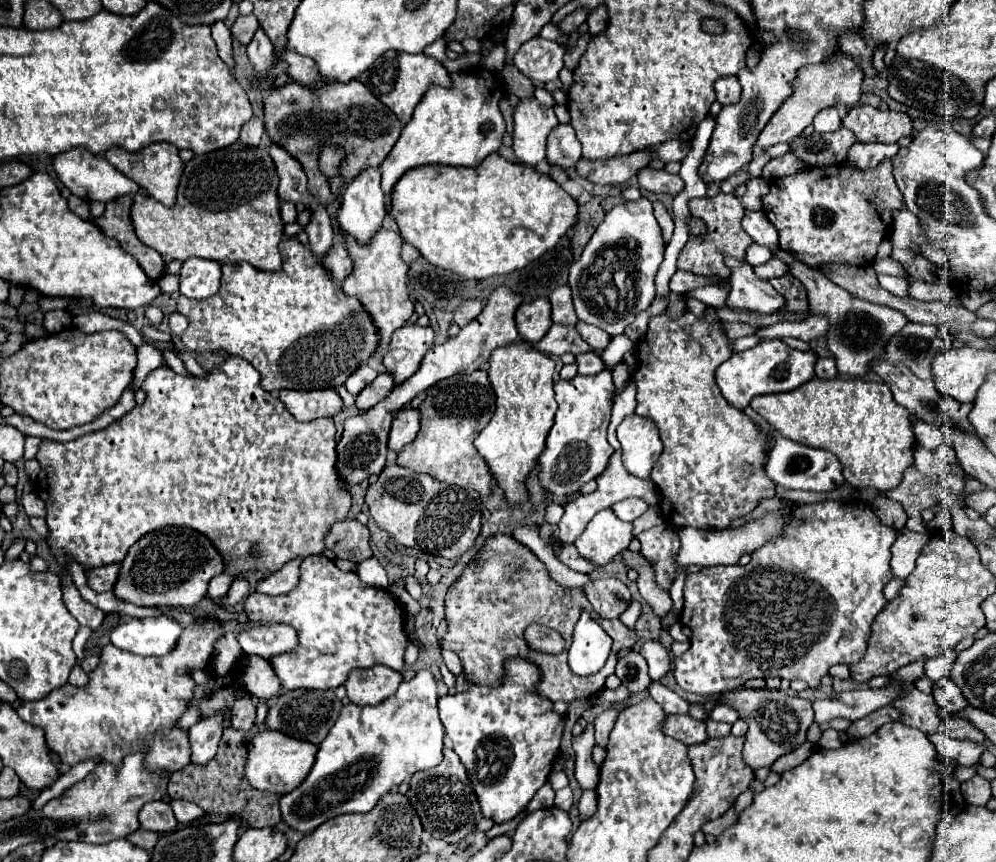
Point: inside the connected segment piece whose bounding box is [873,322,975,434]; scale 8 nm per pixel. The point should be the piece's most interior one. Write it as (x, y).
(905, 366)

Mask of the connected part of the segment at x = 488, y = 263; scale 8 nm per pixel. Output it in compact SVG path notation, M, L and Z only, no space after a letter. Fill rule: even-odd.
M489 154L477 168L427 164L407 170L391 192L387 212L397 222L401 238L415 246L427 262L461 278L483 280L525 268L551 250L575 224L577 202L547 174L527 164L509 162L499 154Z

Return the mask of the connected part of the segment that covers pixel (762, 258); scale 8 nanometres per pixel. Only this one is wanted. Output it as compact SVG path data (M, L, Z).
M751 244L751 246L747 248L745 258L747 258L749 264L759 266L759 264L763 264L763 262L767 262L767 260L771 258L771 250L765 248L765 246L759 246L759 244Z

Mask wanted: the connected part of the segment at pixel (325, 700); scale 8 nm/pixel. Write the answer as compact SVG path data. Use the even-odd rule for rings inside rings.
M289 690L283 692L275 702L271 702L265 726L271 730L283 730L283 734L297 740L321 744L331 726L335 724L335 718L339 716L341 708L343 704L333 694L333 690Z

